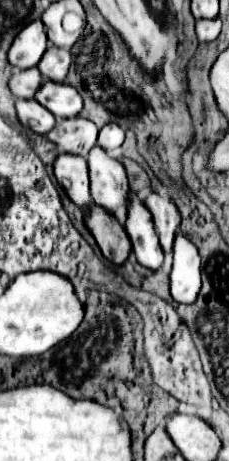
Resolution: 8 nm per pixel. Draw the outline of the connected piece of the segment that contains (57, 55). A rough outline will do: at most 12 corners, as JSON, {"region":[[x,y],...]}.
{"region":[[51,45],[39,71],[51,81],[63,81],[71,65],[69,49]]}

